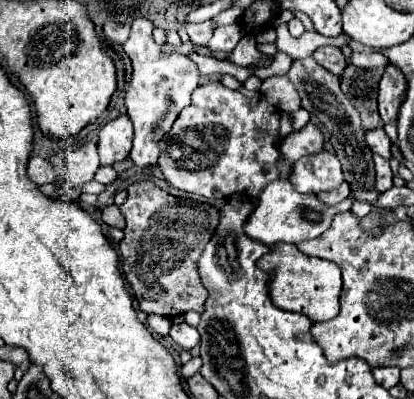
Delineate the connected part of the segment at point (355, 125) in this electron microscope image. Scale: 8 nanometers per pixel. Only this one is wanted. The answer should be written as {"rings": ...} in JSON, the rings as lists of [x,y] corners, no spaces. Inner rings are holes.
{"rings":[[[311,56],[305,58],[303,62],[295,62],[289,70],[289,80],[295,84],[299,98],[301,98],[301,106],[317,120],[325,126],[325,130],[329,132],[329,140],[343,164],[343,174],[345,174],[345,182],[349,182],[351,190],[353,190],[353,200],[359,202],[369,202],[375,204],[379,198],[379,192],[375,190],[375,166],[373,166],[373,152],[365,142],[365,134],[361,128],[361,118],[359,112],[353,108],[353,104],[347,100],[347,96],[343,94],[341,86],[339,86],[339,78],[329,74],[323,66],[319,66]]]}

